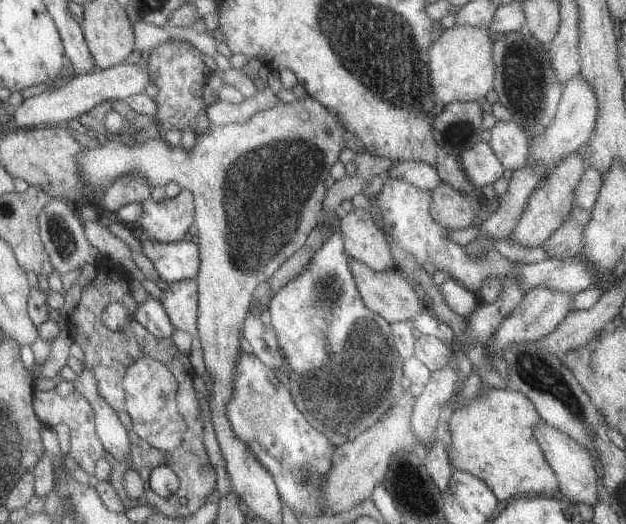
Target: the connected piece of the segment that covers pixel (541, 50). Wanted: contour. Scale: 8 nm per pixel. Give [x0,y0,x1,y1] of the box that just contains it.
[492,30,564,143]

